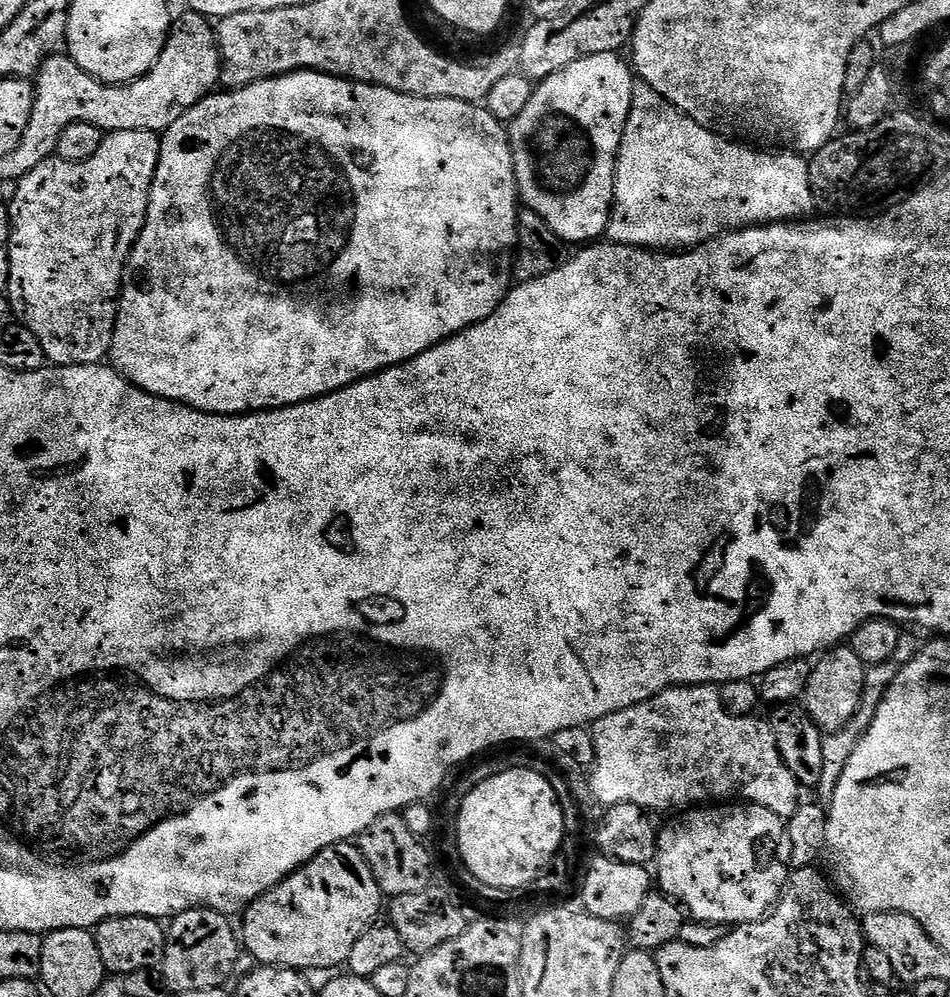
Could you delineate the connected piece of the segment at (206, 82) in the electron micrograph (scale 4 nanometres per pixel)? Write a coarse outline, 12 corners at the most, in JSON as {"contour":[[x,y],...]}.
{"contour":[[188,10],[127,83],[45,55],[16,149],[41,164],[61,130],[156,132],[222,76],[213,25]]}

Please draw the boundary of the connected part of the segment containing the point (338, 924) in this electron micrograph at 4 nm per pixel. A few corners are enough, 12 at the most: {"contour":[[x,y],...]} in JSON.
{"contour":[[355,843],[321,847],[245,910],[257,961],[332,956],[375,914]]}

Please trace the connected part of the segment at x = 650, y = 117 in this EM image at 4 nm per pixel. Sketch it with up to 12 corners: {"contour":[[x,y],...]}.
{"contour":[[647,86],[614,161],[613,243],[690,250],[814,205]]}

